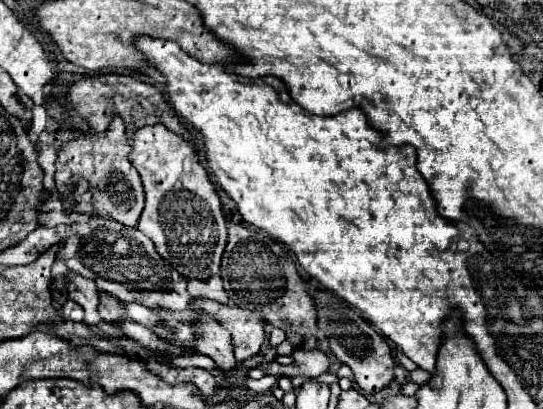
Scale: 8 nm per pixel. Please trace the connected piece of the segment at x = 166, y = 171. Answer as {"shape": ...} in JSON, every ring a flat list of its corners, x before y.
{"shape":[[148,125,134,133,130,161,138,169,146,189,146,207,138,229,152,239,162,259,184,279,208,281,218,275,228,243,226,217,216,187,194,147,164,125]]}

